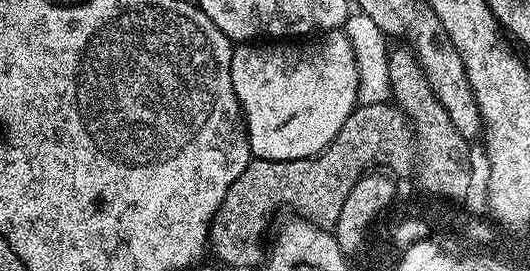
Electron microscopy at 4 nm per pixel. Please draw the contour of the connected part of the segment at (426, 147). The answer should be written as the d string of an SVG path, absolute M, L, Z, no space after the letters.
M395 48L388 51L390 95L392 101L409 118L409 124L413 127L415 139L415 162L418 167L425 169L425 175L421 178L421 186L426 190L426 195L439 197L465 197L471 193L471 187L475 178L469 175L469 146L470 139L464 138L451 124L451 116L443 104L439 104L439 96L431 92L431 84L427 84L425 70L417 59L413 57L412 50Z

